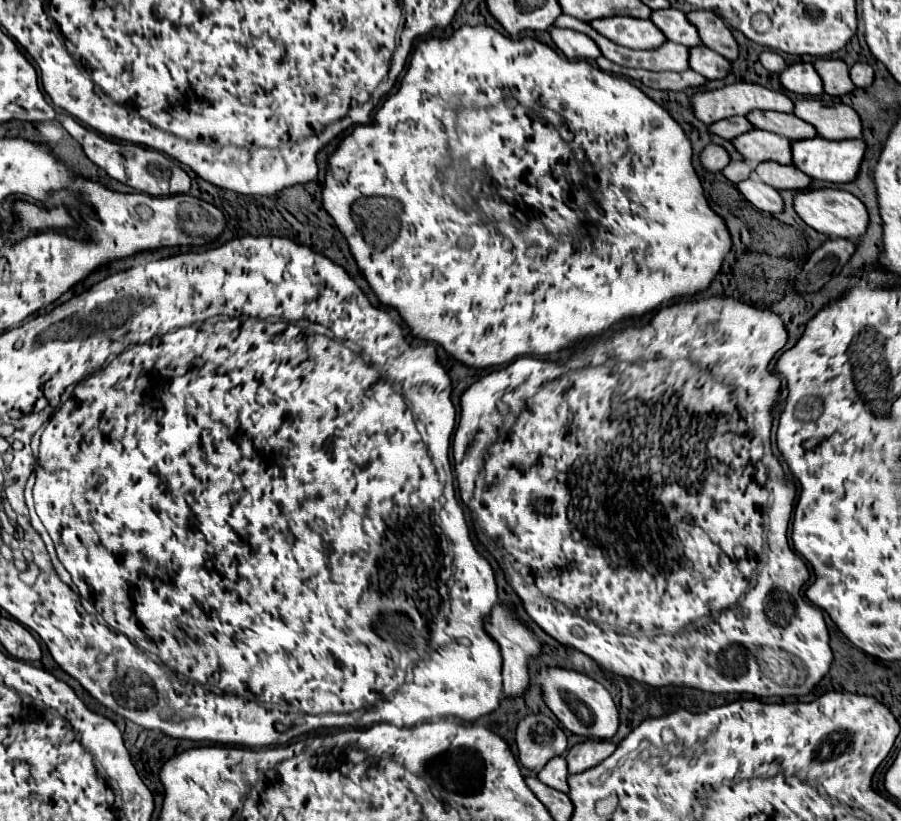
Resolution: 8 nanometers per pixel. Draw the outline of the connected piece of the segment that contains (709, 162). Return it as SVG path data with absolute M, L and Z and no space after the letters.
M707 145L701 153L701 163L707 171L723 171L729 165L731 157L721 145Z

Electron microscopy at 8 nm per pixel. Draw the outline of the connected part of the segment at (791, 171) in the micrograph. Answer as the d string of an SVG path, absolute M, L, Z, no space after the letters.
M773 161L759 163L755 167L755 175L763 183L767 183L767 185L779 189L779 191L783 191L783 189L805 191L813 183L811 177L805 175L803 171L799 171L795 165L781 165L781 163L773 163Z

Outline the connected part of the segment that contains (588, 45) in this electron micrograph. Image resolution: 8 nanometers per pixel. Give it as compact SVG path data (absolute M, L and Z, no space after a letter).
M553 27L551 29L551 39L563 51L563 55L567 59L591 59L593 61L593 59L597 59L601 55L595 41L589 39L587 35L579 33L579 31Z

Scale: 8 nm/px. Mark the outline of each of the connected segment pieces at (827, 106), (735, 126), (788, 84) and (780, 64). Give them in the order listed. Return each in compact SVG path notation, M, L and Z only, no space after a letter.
M803 99L795 103L797 117L811 123L819 137L825 139L859 139L863 137L863 123L859 113L837 101L823 101L823 99Z
M731 117L731 119L721 119L719 123L713 123L709 125L709 131L719 135L719 137L725 137L725 139L735 139L747 131L755 129L747 117L739 119L739 117Z
M793 63L781 73L781 85L799 95L823 95L823 81L813 63Z
M763 51L761 53L761 63L763 63L763 67L767 71L773 71L773 73L781 73L787 67L783 57L779 53L775 53L775 51Z

